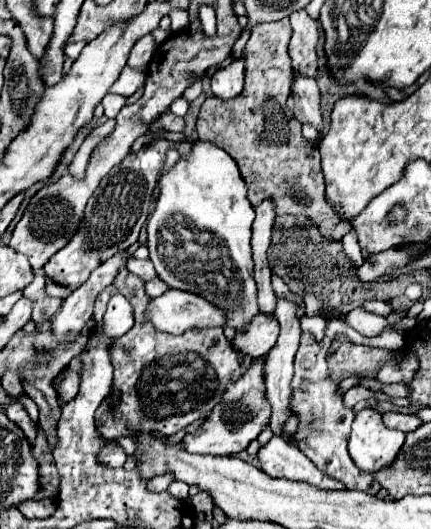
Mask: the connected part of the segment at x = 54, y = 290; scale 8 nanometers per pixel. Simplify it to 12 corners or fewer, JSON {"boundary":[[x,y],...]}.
{"boundary":[[46,278],[45,291],[65,300],[72,292]]}

